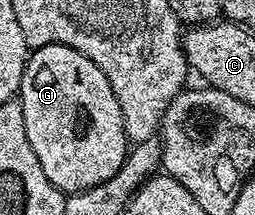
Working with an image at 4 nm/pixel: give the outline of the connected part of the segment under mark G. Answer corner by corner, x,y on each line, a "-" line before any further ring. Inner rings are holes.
49,44
29,53
22,75
20,103
24,114
24,130
28,134
28,142
32,142
32,150
36,150
40,167
48,182
52,182
52,186
64,194
85,192
92,186
100,186
100,182
108,182
108,178
115,176
125,164
128,141
116,94
112,94
112,86
104,70
67,44

